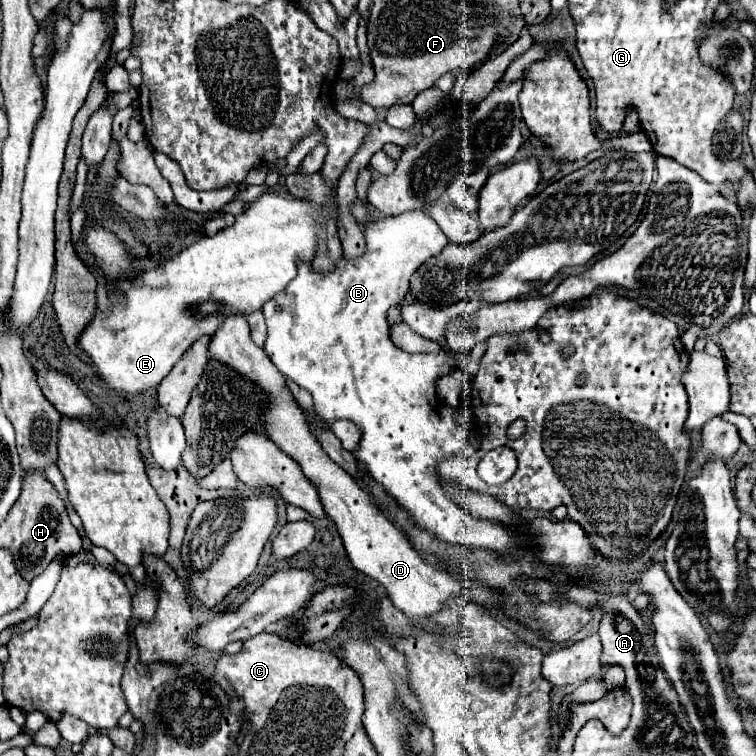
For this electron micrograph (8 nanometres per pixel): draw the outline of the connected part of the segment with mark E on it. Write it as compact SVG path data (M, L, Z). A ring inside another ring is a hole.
M264 192L256 202L252 202L242 214L236 216L236 222L228 228L222 228L210 238L202 238L190 244L180 254L164 260L152 270L144 270L132 280L120 284L126 294L126 304L120 304L112 292L108 312L96 312L92 324L82 332L80 346L92 358L94 372L102 376L108 386L118 392L142 394L160 384L160 380L172 370L176 360L200 338L212 336L216 328L224 322L228 314L248 316L252 312L262 310L266 302L270 302L278 292L282 292L288 282L298 274L298 264L310 264L316 258L320 236L318 232L326 232L326 222L334 220L340 230L340 206L336 196L330 196L326 202L312 202L306 198L294 196L276 196ZM216 300L222 304L220 312L208 316L196 316L194 308Z

